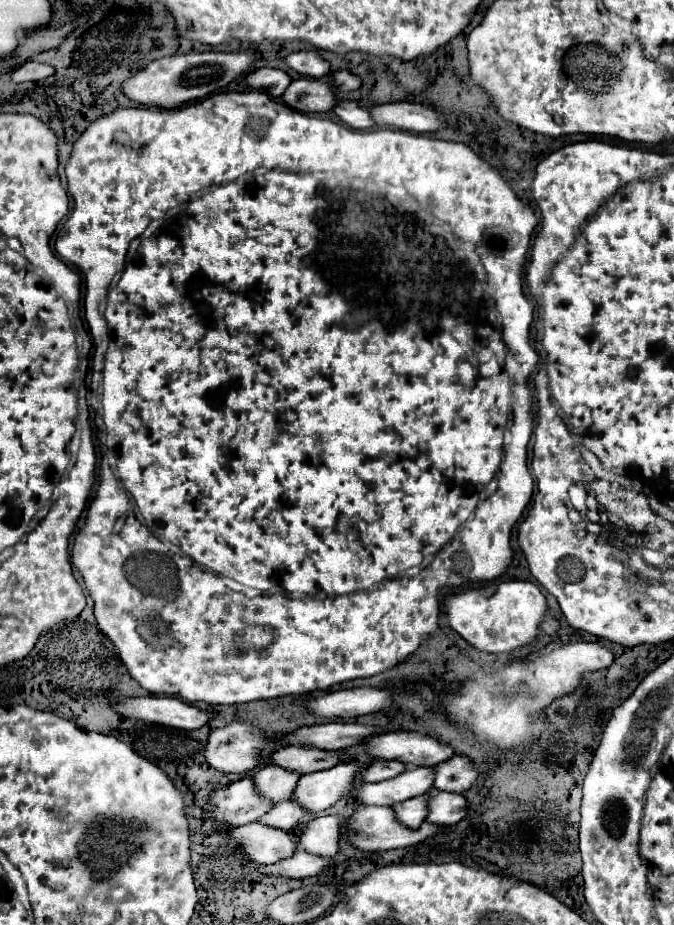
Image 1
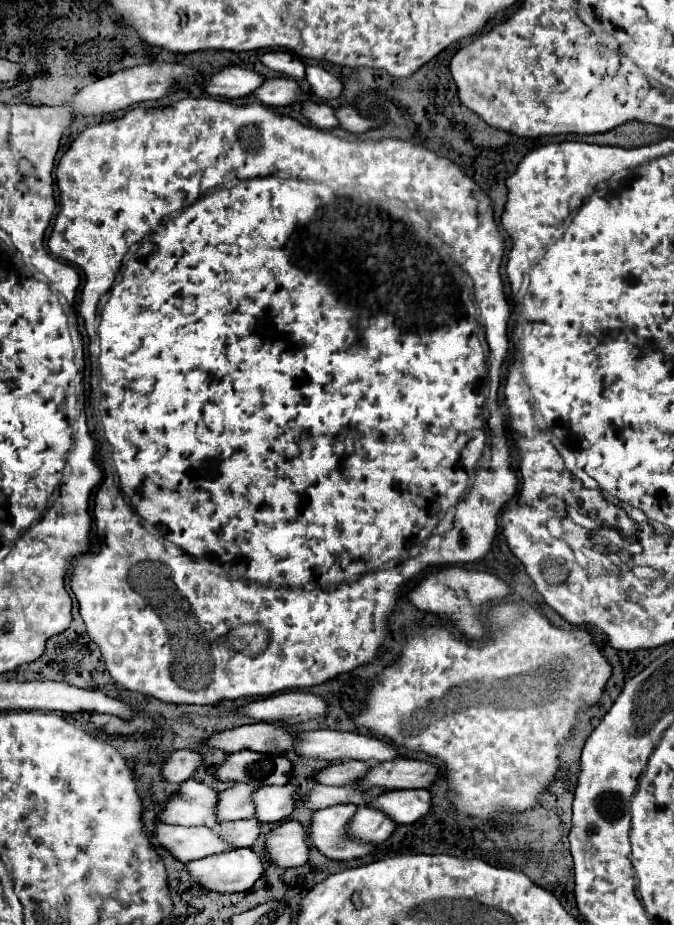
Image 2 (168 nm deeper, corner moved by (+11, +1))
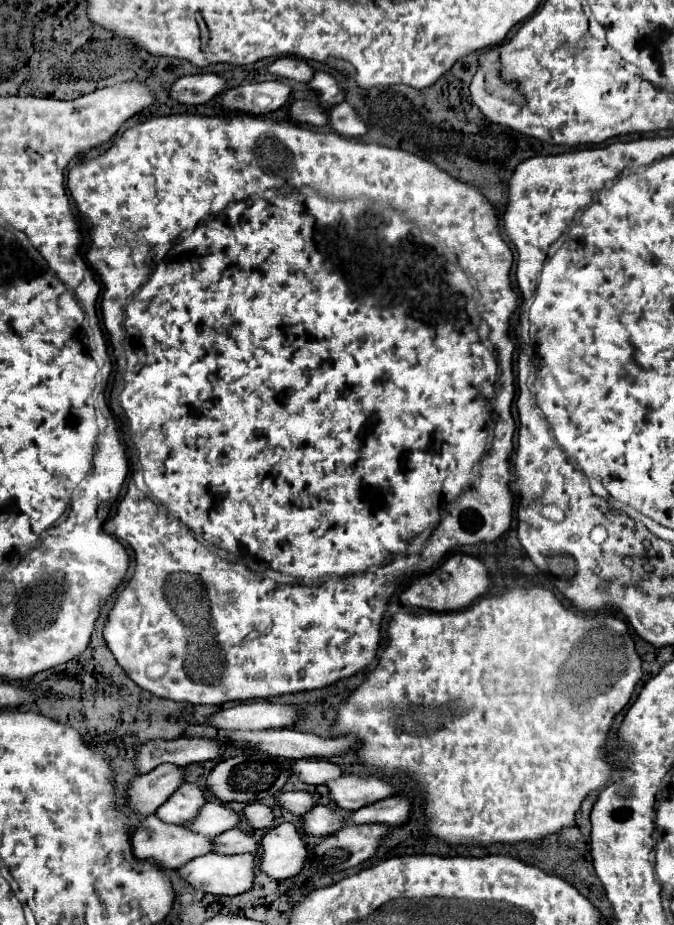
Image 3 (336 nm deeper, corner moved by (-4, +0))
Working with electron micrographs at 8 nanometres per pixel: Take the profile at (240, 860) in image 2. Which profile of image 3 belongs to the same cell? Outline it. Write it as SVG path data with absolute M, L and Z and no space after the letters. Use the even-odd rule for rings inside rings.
M204 854L178 870L182 880L196 890L216 896L238 896L248 892L254 882L254 856Z

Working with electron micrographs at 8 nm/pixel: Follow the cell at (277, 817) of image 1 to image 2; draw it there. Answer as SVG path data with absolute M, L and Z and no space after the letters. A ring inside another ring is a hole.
M251 817L251 819L241 819L241 821L229 821L229 823L221 823L217 827L219 835L233 843L235 847L251 847L257 837L261 835L261 829L263 829L263 823L257 819L257 817Z

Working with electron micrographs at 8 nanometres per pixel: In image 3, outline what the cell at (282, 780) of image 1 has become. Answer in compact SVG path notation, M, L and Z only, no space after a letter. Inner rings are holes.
M208 800L204 808L200 808L200 816L192 820L192 824L186 824L184 828L192 832L200 832L202 836L216 838L218 834L234 828L240 822L240 816L228 810L226 804L220 804L218 800Z

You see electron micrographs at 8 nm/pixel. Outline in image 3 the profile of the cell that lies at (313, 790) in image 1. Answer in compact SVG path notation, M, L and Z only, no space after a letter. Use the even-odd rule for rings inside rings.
M248 804L242 810L242 818L256 830L256 828L268 828L274 820L274 814L272 814L272 808L268 808L268 806Z

